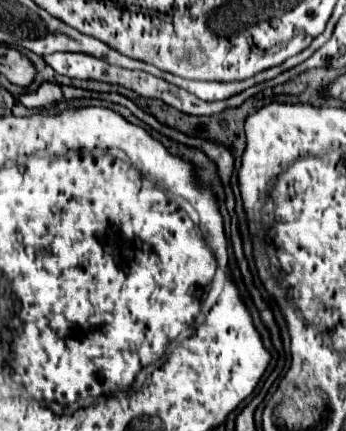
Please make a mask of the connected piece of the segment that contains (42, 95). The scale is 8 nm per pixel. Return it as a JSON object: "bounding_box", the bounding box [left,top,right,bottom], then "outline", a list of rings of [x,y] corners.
{"bounding_box":[18,81,64,109],"outline":[[[44,81],[34,93],[22,93],[22,95],[18,95],[18,99],[20,99],[20,103],[24,103],[30,109],[46,107],[46,105],[52,105],[56,101],[62,101],[64,91],[62,91],[62,87],[58,83]]]}

